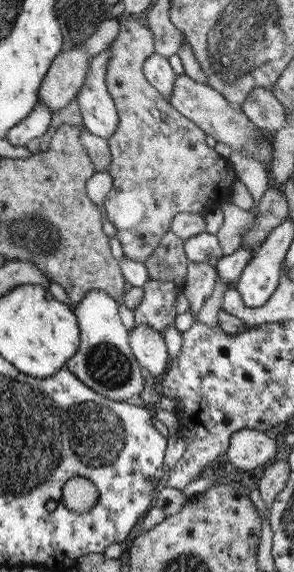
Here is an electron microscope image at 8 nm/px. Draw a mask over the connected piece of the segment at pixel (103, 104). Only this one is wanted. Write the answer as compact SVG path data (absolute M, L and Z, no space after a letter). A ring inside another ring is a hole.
M108 45L106 51L100 51L92 59L84 87L76 95L82 115L82 127L102 139L110 139L118 129L118 111L106 87L106 67L110 61L112 45Z

